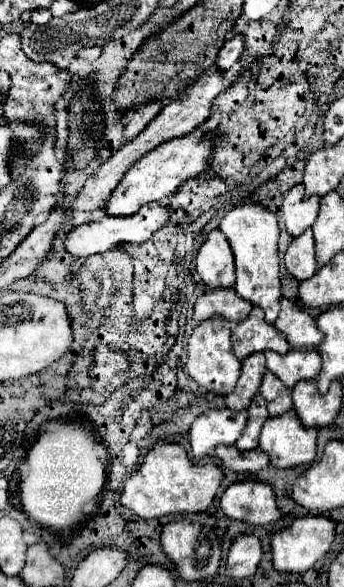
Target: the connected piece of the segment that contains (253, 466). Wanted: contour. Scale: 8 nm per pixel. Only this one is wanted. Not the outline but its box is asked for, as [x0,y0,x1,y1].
[214,447,268,473]

